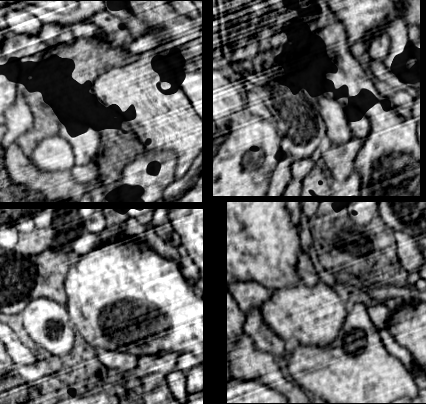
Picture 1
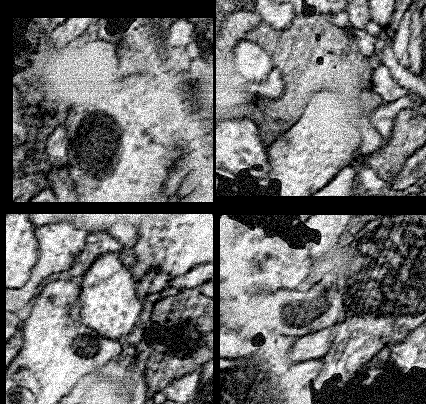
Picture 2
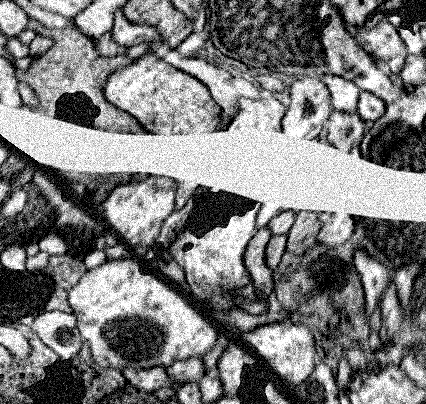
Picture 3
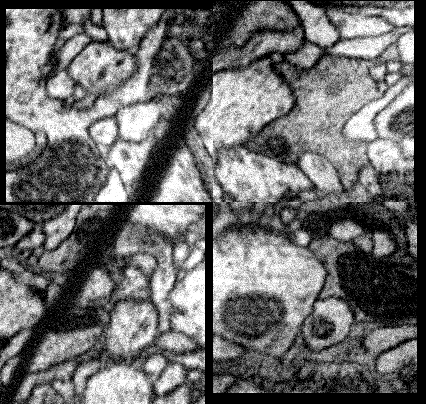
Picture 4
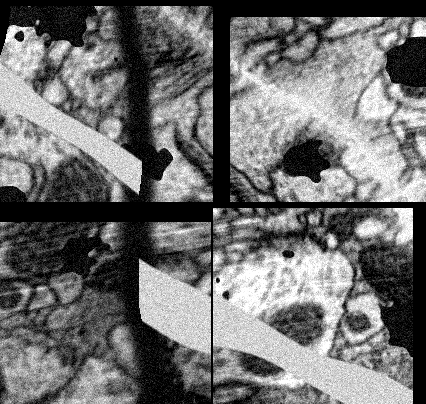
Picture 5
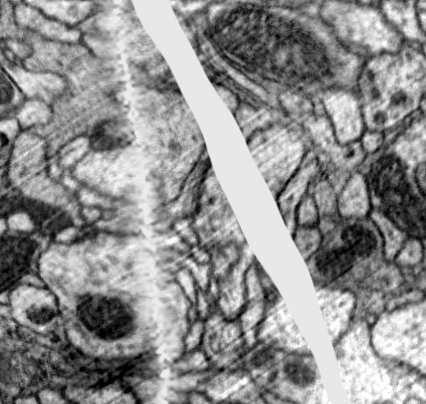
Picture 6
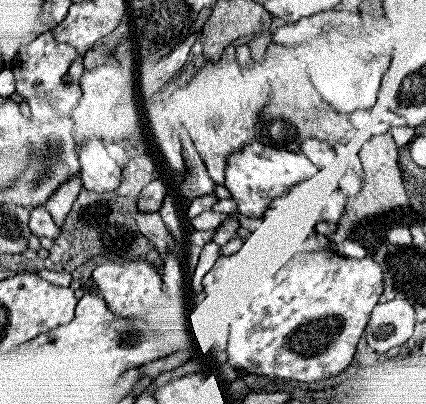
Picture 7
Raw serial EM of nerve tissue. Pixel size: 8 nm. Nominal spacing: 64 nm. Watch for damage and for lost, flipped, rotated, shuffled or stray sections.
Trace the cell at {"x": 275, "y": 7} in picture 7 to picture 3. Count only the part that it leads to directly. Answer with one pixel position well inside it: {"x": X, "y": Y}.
{"x": 69, "y": 5}

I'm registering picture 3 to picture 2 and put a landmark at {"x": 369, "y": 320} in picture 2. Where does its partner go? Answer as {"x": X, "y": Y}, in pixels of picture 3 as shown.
{"x": 320, "y": 42}

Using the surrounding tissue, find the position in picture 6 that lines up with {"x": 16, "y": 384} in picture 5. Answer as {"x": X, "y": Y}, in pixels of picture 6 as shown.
{"x": 420, "y": 349}

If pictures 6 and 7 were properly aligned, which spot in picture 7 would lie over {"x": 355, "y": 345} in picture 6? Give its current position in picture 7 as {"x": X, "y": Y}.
{"x": 91, "y": 317}

